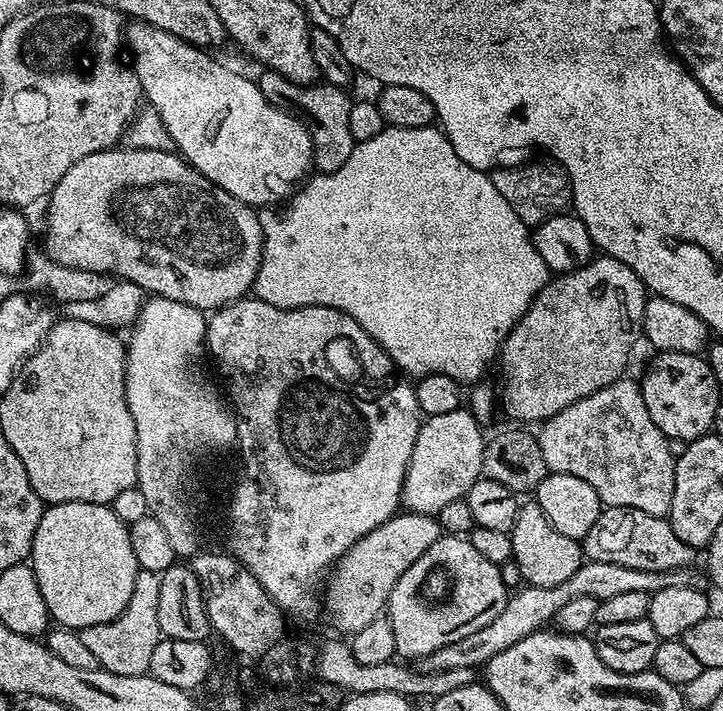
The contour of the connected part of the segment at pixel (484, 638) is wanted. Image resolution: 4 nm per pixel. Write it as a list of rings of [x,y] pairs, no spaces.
[[[585,559],[583,564],[574,570],[574,575],[566,578],[562,586],[534,586],[533,584],[513,591],[508,597],[506,606],[502,606],[502,614],[490,622],[490,626],[482,626],[482,630],[474,630],[474,634],[466,634],[458,642],[450,642],[450,646],[442,646],[442,650],[434,650],[434,654],[423,657],[418,668],[422,672],[453,670],[458,667],[474,667],[479,669],[488,664],[494,654],[502,654],[502,650],[510,650],[514,642],[522,642],[530,634],[547,629],[562,610],[573,598],[590,596],[595,600],[605,600],[617,594],[642,590],[654,593],[666,590],[666,586],[690,586],[700,588],[700,576],[692,568],[683,568],[673,572],[651,572],[650,570],[630,570],[626,566],[614,566],[614,562],[594,562]]]

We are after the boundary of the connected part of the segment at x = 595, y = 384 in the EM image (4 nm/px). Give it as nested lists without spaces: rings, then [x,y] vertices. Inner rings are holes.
[[[603,254],[597,255],[589,264],[582,266],[578,270],[565,272],[549,279],[547,286],[537,294],[534,302],[526,310],[526,314],[522,314],[522,318],[510,330],[510,334],[502,342],[498,353],[501,380],[500,392],[498,388],[498,400],[499,403],[500,400],[504,403],[504,412],[512,419],[509,421],[528,422],[524,420],[536,420],[535,422],[543,422],[554,414],[566,410],[566,406],[570,406],[574,402],[578,402],[606,386],[610,386],[615,380],[621,379],[627,373],[624,371],[628,368],[628,359],[631,358],[632,351],[636,348],[636,343],[641,343],[644,331],[644,311],[646,310],[646,302],[649,295],[648,289],[644,287],[644,283],[638,278],[638,274],[634,270],[630,270],[630,266],[618,262],[613,256]]]

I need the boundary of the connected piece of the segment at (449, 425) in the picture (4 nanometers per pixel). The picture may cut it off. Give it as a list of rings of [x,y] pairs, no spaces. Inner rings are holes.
[[[464,406],[450,414],[434,414],[421,423],[404,479],[402,504],[407,511],[435,516],[442,506],[467,497],[470,486],[484,471],[486,435],[480,428],[481,423]]]

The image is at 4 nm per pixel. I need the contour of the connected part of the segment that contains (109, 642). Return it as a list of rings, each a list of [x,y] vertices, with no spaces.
[[[140,571],[134,582],[134,594],[130,594],[130,602],[126,602],[126,610],[122,610],[118,618],[79,629],[82,643],[92,651],[94,658],[98,658],[105,672],[123,676],[143,676],[148,672],[154,646],[158,646],[162,639],[158,626],[158,594],[161,587],[160,573]]]

